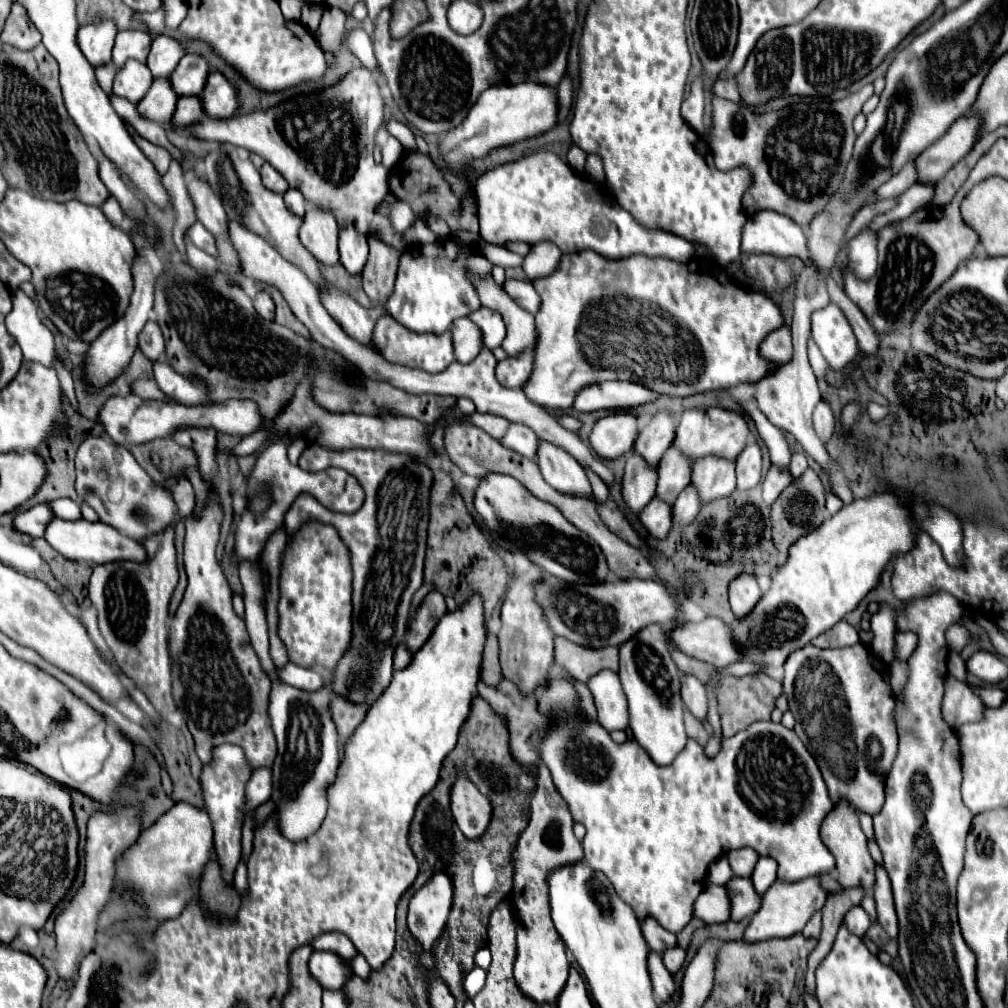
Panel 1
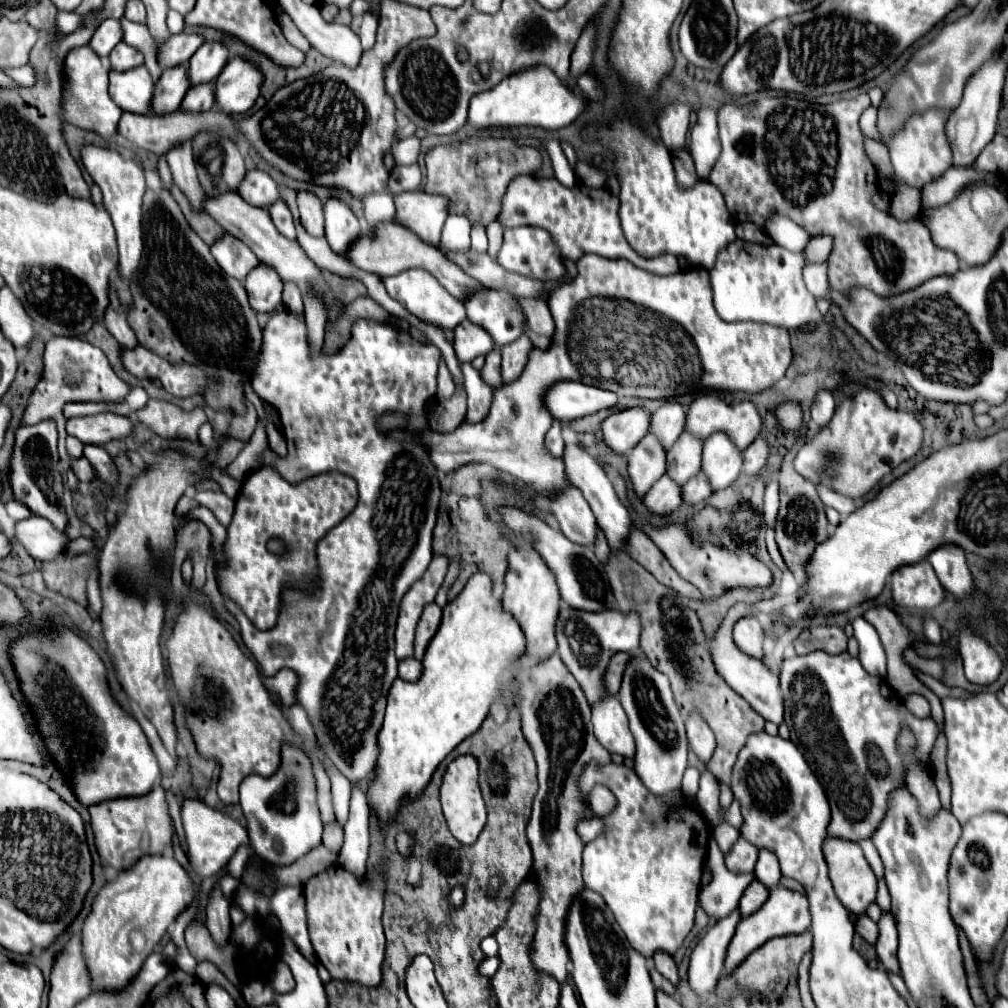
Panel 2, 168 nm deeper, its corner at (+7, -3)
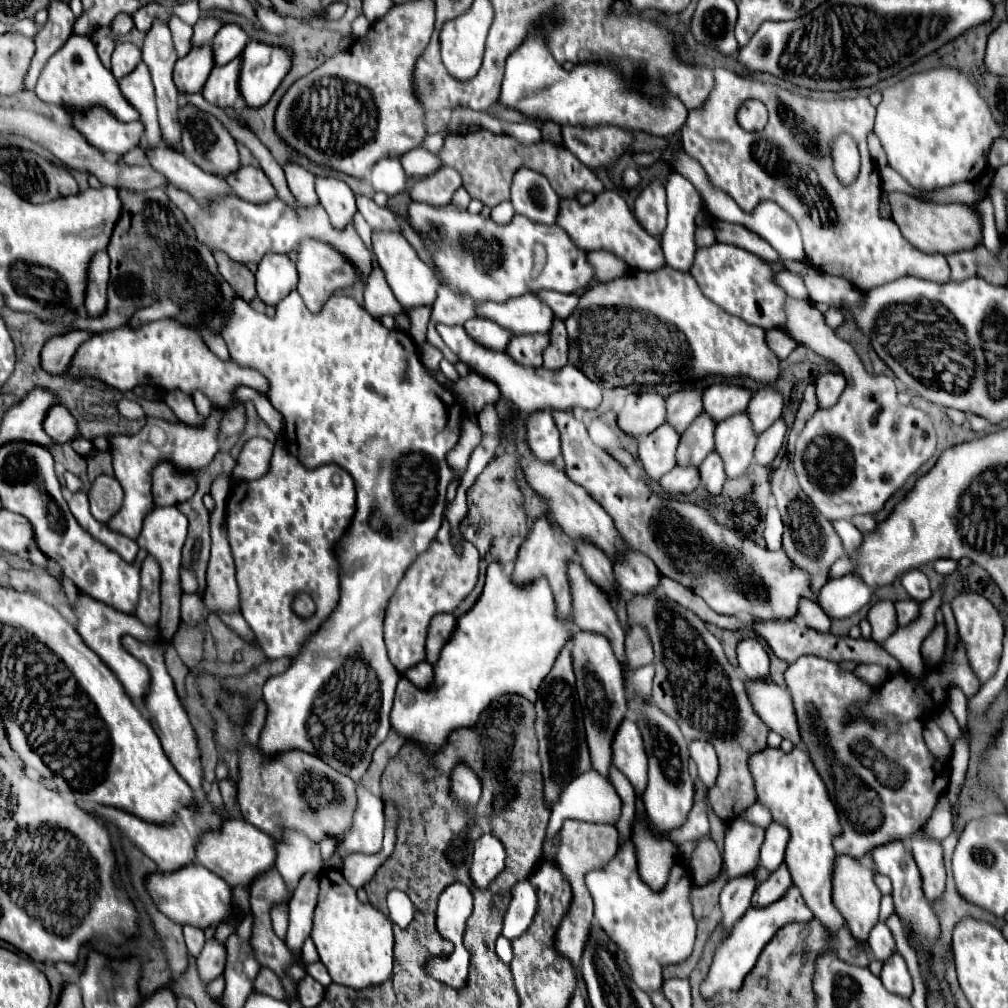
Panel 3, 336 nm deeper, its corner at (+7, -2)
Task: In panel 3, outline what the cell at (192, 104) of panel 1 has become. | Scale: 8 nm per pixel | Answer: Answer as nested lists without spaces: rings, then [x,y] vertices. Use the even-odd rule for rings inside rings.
[[[235,58],[225,66],[215,66],[203,86],[201,92],[203,98],[219,108],[227,108],[235,100],[239,100],[239,86],[237,86],[239,68],[241,68],[241,58]]]

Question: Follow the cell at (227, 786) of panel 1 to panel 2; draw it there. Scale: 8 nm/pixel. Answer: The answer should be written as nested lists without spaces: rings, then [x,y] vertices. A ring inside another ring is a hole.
[[[211,891],[207,905],[207,929],[217,947],[223,947],[231,935],[231,919],[229,919],[229,901],[217,891]]]

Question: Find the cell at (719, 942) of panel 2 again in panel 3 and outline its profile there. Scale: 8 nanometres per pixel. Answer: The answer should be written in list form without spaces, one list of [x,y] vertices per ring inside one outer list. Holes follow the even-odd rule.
[[[745,874],[733,878],[725,884],[721,892],[721,912],[723,912],[723,926],[729,930],[751,906],[751,896],[757,888],[757,882]]]

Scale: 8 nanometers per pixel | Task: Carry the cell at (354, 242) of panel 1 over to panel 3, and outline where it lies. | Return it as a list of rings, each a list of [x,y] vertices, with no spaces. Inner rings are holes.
[[[317,178],[315,190],[335,228],[343,230],[353,222],[353,216],[357,214],[357,204],[351,188],[345,182],[337,178]]]

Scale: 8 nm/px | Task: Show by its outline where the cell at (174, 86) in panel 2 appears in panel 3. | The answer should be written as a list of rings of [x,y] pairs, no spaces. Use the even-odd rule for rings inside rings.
[[[211,46],[191,48],[191,52],[177,60],[173,70],[173,82],[179,92],[195,94],[201,92],[211,68],[213,68],[213,54]]]

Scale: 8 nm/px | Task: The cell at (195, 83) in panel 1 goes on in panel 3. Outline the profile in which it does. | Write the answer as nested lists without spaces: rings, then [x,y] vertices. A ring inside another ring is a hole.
[[[227,24],[215,34],[211,46],[213,46],[215,64],[223,66],[243,52],[243,48],[247,46],[247,34],[239,26]]]

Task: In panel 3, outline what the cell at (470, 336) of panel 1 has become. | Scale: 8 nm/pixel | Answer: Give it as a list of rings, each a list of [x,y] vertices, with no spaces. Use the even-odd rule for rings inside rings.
[[[471,318],[463,324],[465,332],[469,334],[469,338],[473,338],[477,344],[495,350],[495,352],[503,352],[511,334],[505,332],[505,328],[501,328],[499,324],[493,324],[491,320],[485,318]]]

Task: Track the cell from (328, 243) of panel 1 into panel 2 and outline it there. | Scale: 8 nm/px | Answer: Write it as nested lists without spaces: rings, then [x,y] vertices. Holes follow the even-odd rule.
[[[297,191],[301,225],[309,235],[323,235],[323,203],[311,191]]]

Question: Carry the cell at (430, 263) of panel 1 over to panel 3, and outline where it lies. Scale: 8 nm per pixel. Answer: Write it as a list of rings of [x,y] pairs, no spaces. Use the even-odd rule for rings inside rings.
[[[373,232],[373,252],[385,272],[387,284],[391,286],[395,298],[399,304],[409,310],[409,308],[419,308],[419,306],[431,306],[437,298],[439,290],[439,280],[433,276],[433,272],[427,268],[427,264],[417,256],[415,248],[403,238],[403,236],[393,236],[391,232]]]

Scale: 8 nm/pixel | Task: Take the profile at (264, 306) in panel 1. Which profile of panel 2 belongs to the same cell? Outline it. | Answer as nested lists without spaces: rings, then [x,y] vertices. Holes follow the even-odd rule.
[[[261,263],[245,279],[249,303],[257,313],[271,313],[281,305],[283,281],[275,269]]]

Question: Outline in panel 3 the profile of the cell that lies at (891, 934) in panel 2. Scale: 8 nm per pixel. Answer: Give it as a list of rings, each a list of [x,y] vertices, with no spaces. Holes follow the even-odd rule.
[[[893,952],[885,962],[883,962],[883,970],[881,970],[881,980],[883,986],[889,992],[895,992],[899,996],[909,998],[913,992],[913,980],[911,974],[907,970],[907,964],[903,960],[903,956],[899,952]]]

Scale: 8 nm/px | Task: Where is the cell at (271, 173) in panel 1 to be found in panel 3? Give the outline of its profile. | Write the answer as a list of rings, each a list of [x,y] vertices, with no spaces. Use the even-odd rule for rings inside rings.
[[[241,166],[233,176],[227,176],[225,180],[233,188],[235,196],[253,204],[263,204],[277,196],[267,174],[255,166]]]

